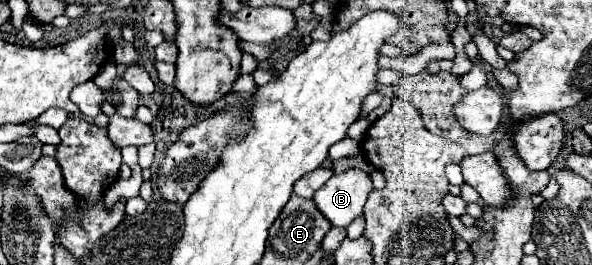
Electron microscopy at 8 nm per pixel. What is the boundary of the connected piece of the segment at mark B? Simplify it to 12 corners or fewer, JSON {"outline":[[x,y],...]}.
{"outline":[[360,168],[332,176],[314,204],[332,226],[364,212],[372,180]]}

